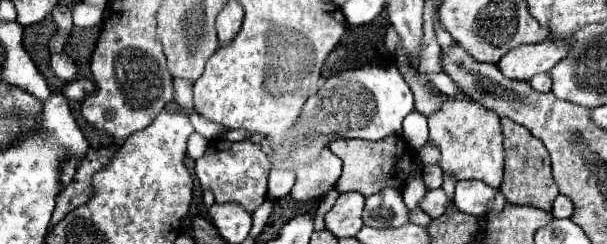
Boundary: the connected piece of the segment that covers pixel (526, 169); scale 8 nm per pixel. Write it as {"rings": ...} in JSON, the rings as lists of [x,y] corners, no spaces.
{"rings":[[[502,118],[502,134],[504,134],[504,150],[506,150],[506,164],[504,164],[504,182],[500,190],[504,192],[510,204],[528,204],[540,210],[552,210],[552,204],[558,196],[558,186],[550,172],[550,156],[546,146],[530,134],[524,126],[512,122],[510,118]]]}

